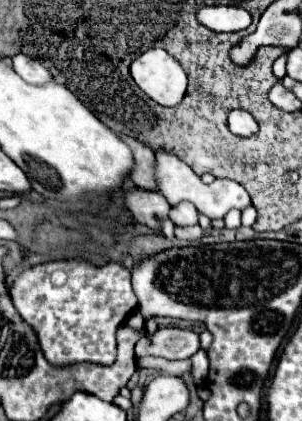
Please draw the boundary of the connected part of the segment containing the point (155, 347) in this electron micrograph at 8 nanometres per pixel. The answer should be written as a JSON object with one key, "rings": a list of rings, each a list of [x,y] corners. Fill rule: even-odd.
{"rings":[[[139,309],[133,311],[133,313],[127,317],[125,323],[139,333],[139,343],[135,345],[135,355],[137,355],[137,357],[143,357],[143,355],[159,355],[159,357],[165,357],[165,359],[187,359],[187,357],[191,357],[193,353],[197,353],[197,349],[199,349],[199,335],[197,335],[195,331],[191,331],[191,329],[163,327],[163,329],[157,329],[157,331],[151,335],[145,328],[145,321]]]}

